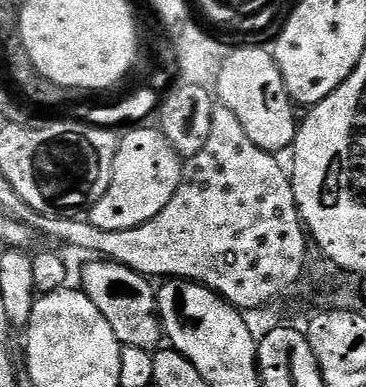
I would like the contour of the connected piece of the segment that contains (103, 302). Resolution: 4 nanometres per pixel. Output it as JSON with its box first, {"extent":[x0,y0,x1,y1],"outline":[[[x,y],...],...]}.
{"extent":[80,259,164,352],"outline":[[[90,259],[80,275],[81,292],[84,292],[92,303],[99,308],[104,319],[111,324],[116,339],[122,345],[139,347],[140,350],[153,352],[164,339],[162,324],[158,318],[158,302],[155,286],[149,278],[139,275],[131,268],[114,261]]]}

